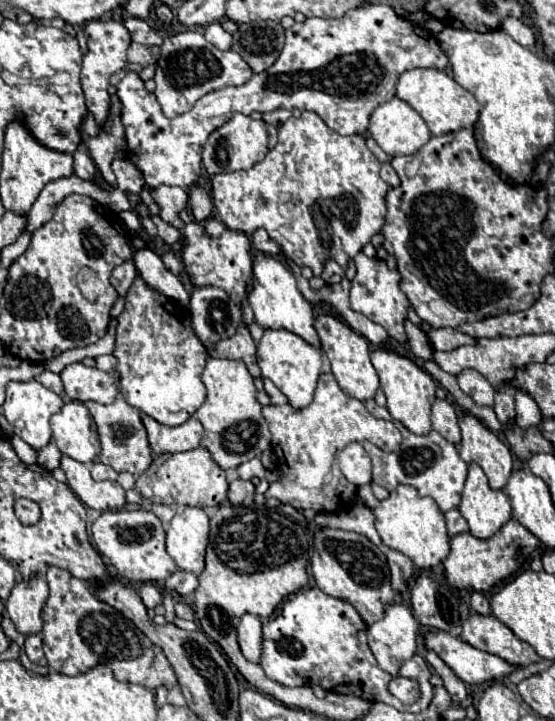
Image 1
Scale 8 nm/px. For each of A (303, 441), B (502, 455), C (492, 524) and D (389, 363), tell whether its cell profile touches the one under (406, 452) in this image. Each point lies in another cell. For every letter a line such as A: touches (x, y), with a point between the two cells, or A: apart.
A: touches (385, 450)
B: touches (460, 456)
C: touches (463, 485)
D: touches (410, 430)

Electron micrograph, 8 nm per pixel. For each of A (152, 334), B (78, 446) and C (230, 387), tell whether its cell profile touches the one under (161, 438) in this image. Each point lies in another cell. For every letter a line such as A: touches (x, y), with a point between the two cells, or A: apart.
A: touches (165, 424)
B: apart
C: touches (202, 428)

